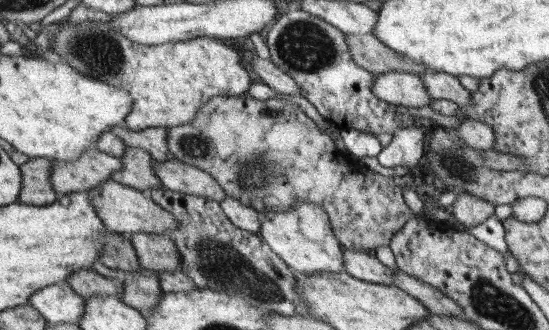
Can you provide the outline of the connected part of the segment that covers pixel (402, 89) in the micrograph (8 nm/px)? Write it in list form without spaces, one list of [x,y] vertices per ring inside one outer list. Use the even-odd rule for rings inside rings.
[[[382,72],[374,76],[374,84],[370,92],[390,104],[390,106],[404,106],[404,108],[422,108],[430,104],[430,96],[426,94],[420,78],[408,72]]]

